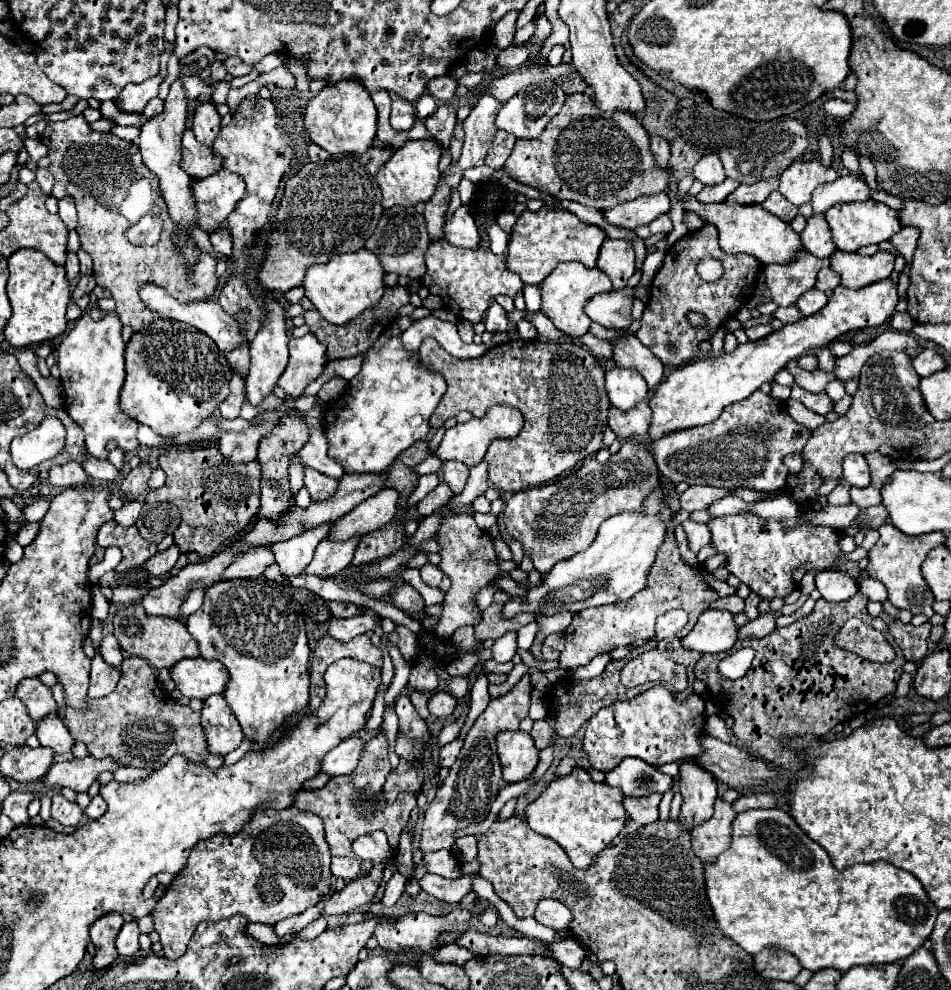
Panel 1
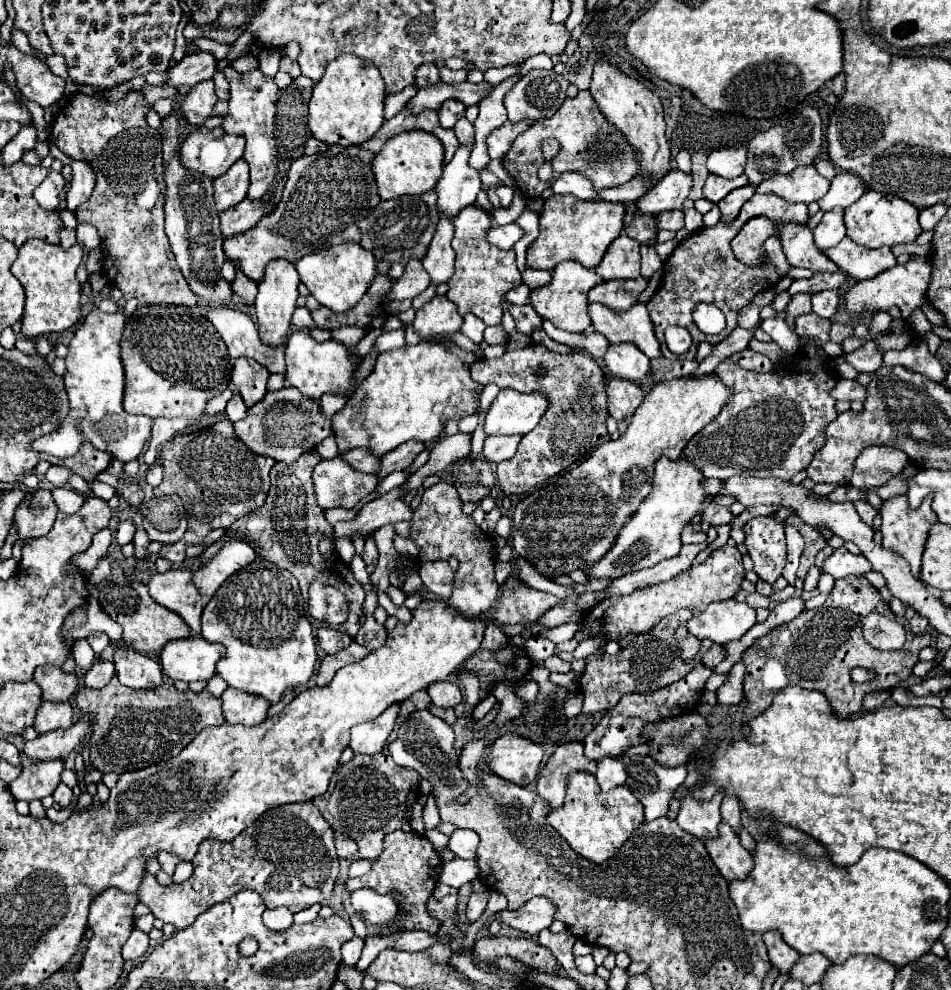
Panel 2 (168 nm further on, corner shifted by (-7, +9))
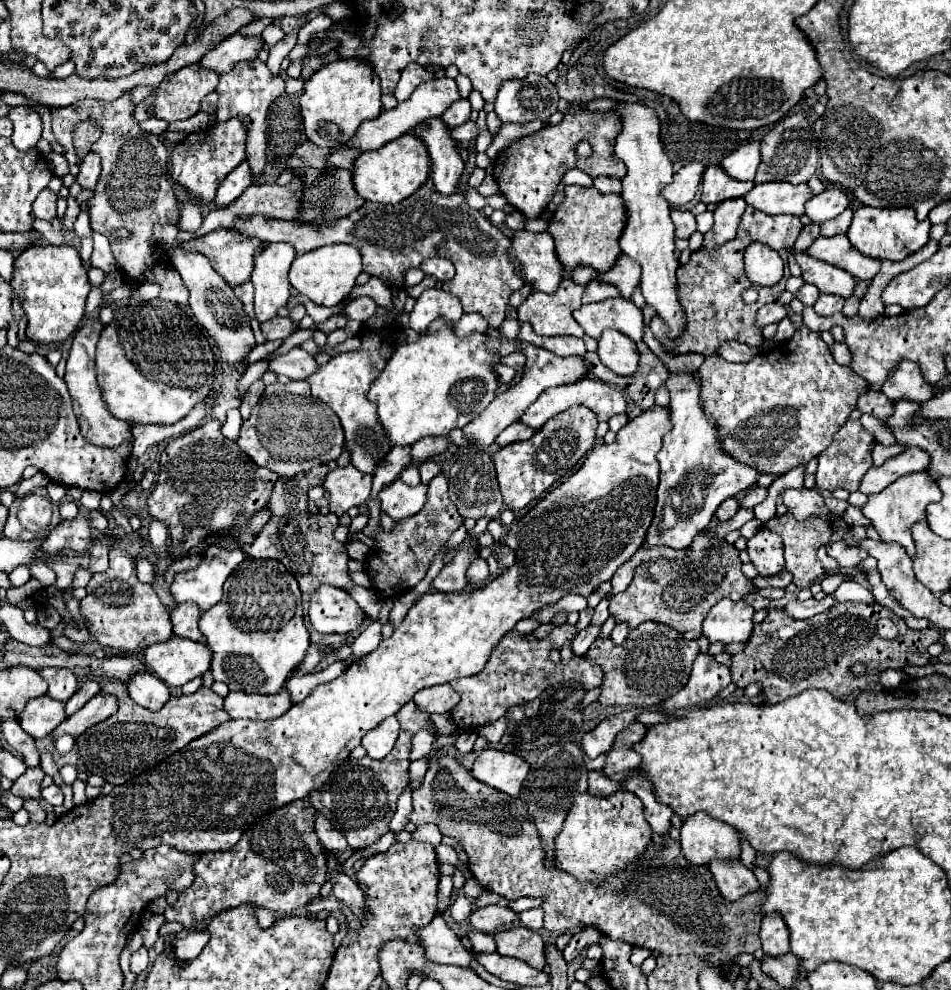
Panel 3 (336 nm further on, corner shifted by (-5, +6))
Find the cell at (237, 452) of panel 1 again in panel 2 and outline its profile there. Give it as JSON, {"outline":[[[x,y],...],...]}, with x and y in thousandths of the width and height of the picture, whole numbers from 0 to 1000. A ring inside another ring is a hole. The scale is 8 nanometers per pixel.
{"outline":[[[295,392],[289,396],[281,396],[274,406],[262,412],[260,422],[245,428],[247,438],[264,453],[268,459],[283,461],[291,467],[308,469],[314,461],[329,455],[335,446],[350,438],[348,422],[340,420],[333,404],[319,400],[312,392]]]}

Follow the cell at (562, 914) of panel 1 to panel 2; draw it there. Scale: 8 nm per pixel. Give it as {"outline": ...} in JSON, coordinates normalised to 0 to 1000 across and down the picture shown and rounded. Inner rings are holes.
{"outline":[[[565,905],[552,911],[546,919],[527,919],[527,931],[554,943],[567,943],[569,939],[579,935],[581,923],[584,915],[579,913],[579,909]]]}

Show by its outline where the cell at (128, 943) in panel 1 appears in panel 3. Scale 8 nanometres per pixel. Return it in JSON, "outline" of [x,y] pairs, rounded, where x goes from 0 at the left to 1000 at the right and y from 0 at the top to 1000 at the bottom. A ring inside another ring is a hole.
{"outline":[[[148,957],[144,959],[140,965],[138,965],[138,981],[140,983],[150,983],[157,975],[157,969],[155,969],[155,959]]]}

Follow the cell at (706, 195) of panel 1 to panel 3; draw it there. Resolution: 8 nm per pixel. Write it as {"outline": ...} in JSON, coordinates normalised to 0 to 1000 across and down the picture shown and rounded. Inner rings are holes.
{"outline":[[[756,167],[743,169],[739,175],[739,191],[737,191],[737,203],[741,207],[746,205],[758,205],[762,201],[781,199],[785,193],[792,191],[792,183],[775,183],[769,181]]]}

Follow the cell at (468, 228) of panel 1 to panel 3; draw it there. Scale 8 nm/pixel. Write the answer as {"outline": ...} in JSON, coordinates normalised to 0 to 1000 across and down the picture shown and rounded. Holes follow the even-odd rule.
{"outline":[[[546,231],[537,239],[535,264],[542,268],[546,280],[560,290],[560,294],[584,296],[592,282],[590,268],[584,258],[581,239],[575,233],[558,235]]]}

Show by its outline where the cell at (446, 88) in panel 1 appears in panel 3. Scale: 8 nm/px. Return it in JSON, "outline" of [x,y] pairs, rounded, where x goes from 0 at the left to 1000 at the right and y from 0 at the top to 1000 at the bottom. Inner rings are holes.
{"outline":[[[430,64],[422,76],[422,82],[420,82],[420,94],[415,90],[415,98],[420,96],[420,102],[428,102],[430,96],[434,94],[434,90],[441,86],[441,84],[447,84],[447,82],[453,82],[457,76],[457,72],[451,72],[449,68],[445,66],[438,66],[438,64]]]}

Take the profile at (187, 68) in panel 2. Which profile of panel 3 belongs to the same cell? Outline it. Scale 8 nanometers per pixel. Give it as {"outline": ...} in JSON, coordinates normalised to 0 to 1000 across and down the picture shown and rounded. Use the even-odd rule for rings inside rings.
{"outline":[[[247,33],[241,39],[228,43],[222,52],[218,52],[209,60],[209,64],[211,64],[211,68],[216,68],[220,72],[226,72],[228,76],[234,76],[245,66],[249,66],[251,62],[268,60],[268,56],[274,47],[277,47],[274,37],[256,37],[256,35]]]}

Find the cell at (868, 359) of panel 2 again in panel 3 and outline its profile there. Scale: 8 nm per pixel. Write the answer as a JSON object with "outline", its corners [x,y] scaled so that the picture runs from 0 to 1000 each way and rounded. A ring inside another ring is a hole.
{"outline":[[[876,346],[872,353],[874,353],[874,357],[882,369],[895,369],[897,357],[889,351],[889,346]]]}

